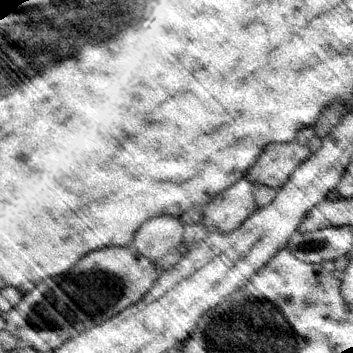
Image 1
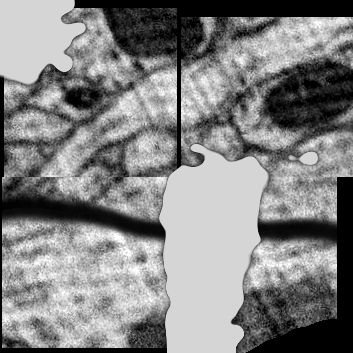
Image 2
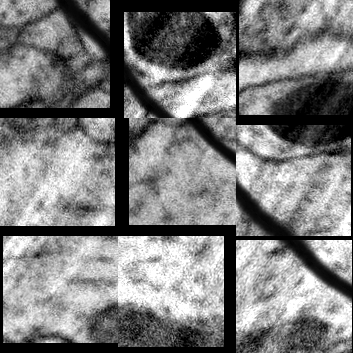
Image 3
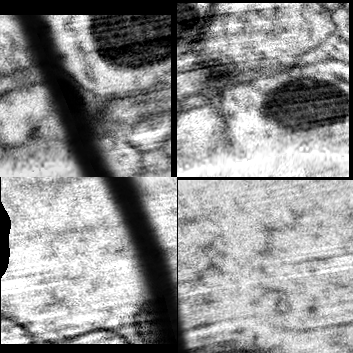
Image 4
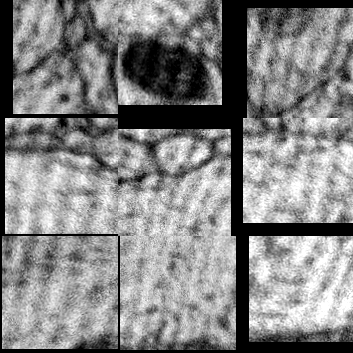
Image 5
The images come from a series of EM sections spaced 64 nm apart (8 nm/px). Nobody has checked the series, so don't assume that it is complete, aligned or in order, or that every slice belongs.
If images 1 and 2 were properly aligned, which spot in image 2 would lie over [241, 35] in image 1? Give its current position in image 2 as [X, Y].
[95, 263]

